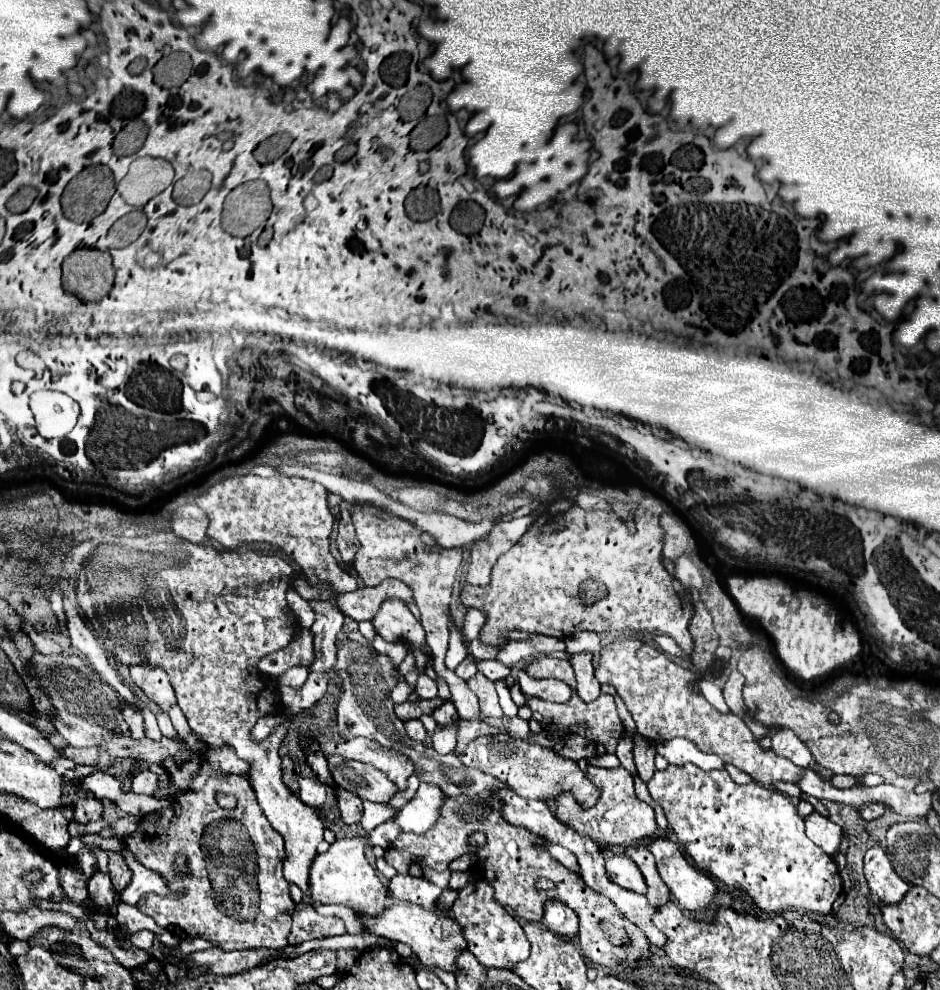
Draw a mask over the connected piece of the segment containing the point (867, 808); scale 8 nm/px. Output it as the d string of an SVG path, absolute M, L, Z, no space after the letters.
M868 803L868 805L858 807L858 811L860 811L864 821L874 821L874 819L878 819L886 811L886 805L884 803Z

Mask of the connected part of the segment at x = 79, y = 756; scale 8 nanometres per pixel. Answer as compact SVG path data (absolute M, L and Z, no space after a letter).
M66 745L58 749L58 753L62 759L70 759L76 765L92 765L92 767L100 765L100 749L78 749L78 747Z

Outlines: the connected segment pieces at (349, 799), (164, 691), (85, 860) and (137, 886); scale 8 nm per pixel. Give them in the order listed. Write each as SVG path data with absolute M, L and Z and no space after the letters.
M334 789L338 809L340 809L340 819L344 823L358 823L362 817L362 799L356 797L356 793L348 793L346 789Z
M132 665L130 667L130 675L132 675L132 681L146 693L146 697L150 701L154 701L160 709L168 711L170 705L176 703L174 689L172 689L172 685L170 685L168 675L164 673L164 669Z
M82 847L76 855L74 863L60 863L60 885L64 885L64 893L70 901L82 905L88 899L88 881L96 873L96 857L90 849Z
M127 849L128 852L128 865L130 865L130 869L132 869L132 879L130 885L120 893L120 901L122 903L128 903L128 905L136 905L136 901L144 895L144 893L148 893L148 891L156 891L156 893L168 893L168 887L166 887L166 883L164 883L164 879L158 875L158 873L154 873L154 871L150 871L150 869L146 869L146 867L142 867L136 858L132 854L131 851Z

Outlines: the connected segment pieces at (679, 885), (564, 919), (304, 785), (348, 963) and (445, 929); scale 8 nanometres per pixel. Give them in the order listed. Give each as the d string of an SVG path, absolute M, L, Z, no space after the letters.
M656 835L648 843L648 849L650 849L650 853L656 859L656 867L658 867L660 877L666 881L670 893L678 899L680 907L684 907L688 911L702 911L702 909L706 909L710 905L710 899L716 895L716 885L712 883L712 879L706 873L698 871L696 867L692 867L686 861L686 857L682 855L678 843L672 837L668 837L668 835Z
M546 901L544 905L544 927L558 935L576 935L578 917L576 913L560 901Z
M300 779L298 785L300 785L298 795L304 805L310 805L314 809L324 807L326 803L326 785L324 783L320 783L318 779Z
M340 949L340 951L336 951L336 955L338 955L338 971L348 971L356 963L360 951L358 949L350 949L350 951Z
M404 901L386 905L384 911L378 915L366 915L360 911L356 911L356 915L368 933L406 943L406 945L410 945L410 949L416 953L416 957L424 965L442 967L450 973L456 973L456 957L466 949L466 941L462 937L460 925L456 925L456 921L452 921L452 917L448 917L444 913L424 911L424 909L420 909L420 905L404 905Z

